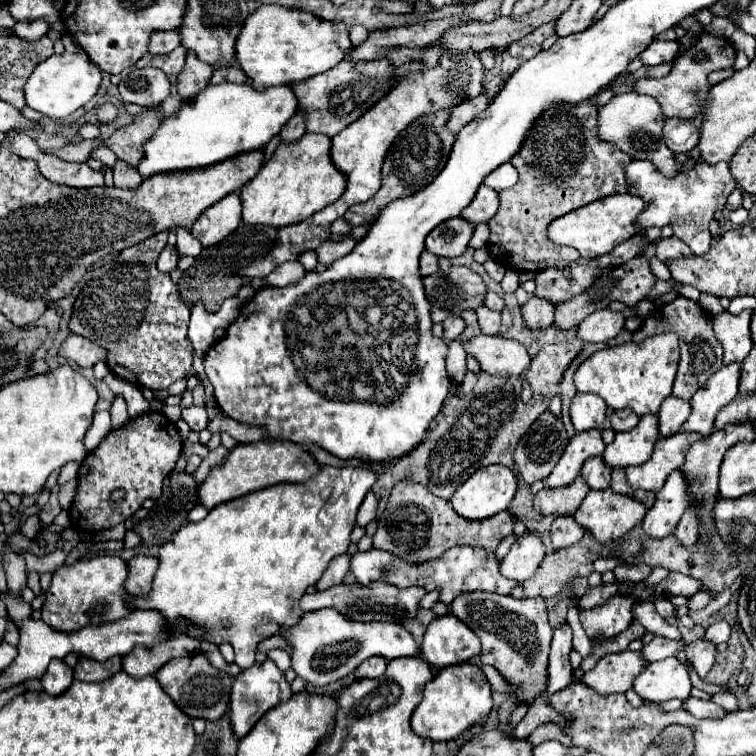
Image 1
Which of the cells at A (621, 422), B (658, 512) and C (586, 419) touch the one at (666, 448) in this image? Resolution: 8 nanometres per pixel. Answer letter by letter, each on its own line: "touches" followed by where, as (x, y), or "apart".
A: apart
B: touches (666, 480)
C: apart

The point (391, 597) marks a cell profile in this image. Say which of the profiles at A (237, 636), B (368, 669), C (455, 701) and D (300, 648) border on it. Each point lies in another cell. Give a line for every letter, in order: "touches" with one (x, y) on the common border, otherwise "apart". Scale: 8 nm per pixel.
A: touches (298, 604)
B: apart
C: apart
D: touches (353, 619)

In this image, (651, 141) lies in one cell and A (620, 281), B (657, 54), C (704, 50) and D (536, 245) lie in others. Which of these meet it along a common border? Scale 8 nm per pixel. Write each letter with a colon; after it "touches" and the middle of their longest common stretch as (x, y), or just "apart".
A: apart
B: apart
C: touches (654, 99)
D: touches (610, 141)

